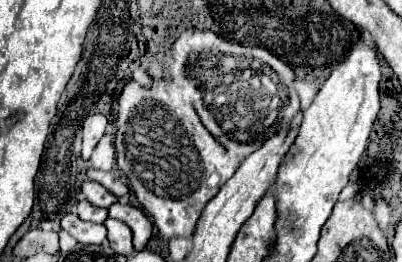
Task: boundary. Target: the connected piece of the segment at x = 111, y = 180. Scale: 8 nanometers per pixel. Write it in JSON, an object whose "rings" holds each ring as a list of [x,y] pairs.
{"rings":[[[89,168],[89,170],[87,170],[87,178],[89,178],[89,180],[93,180],[93,182],[103,184],[103,186],[105,186],[113,196],[117,196],[117,198],[129,192],[127,184],[125,184],[121,178],[117,178],[115,174],[111,174],[111,172],[101,172],[101,170]]]}

